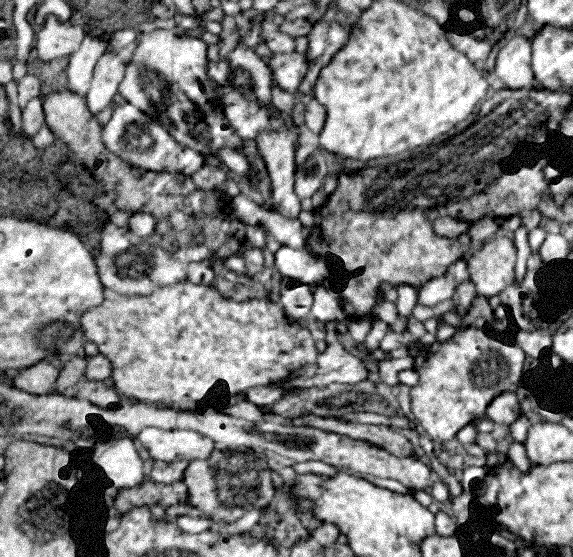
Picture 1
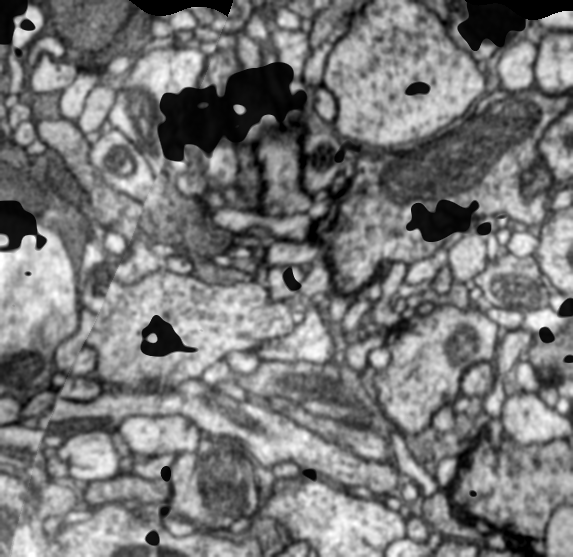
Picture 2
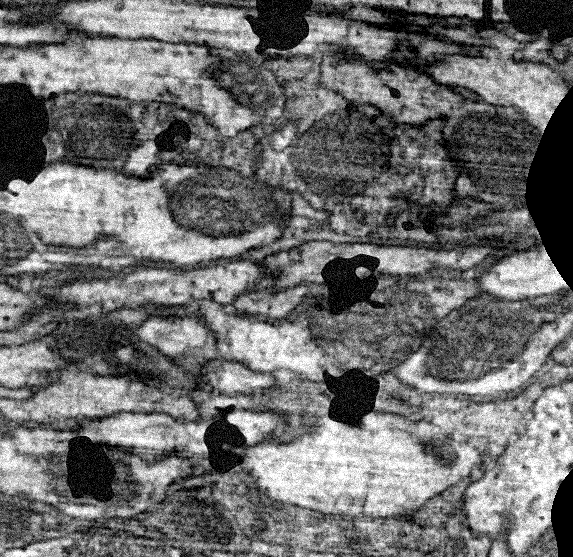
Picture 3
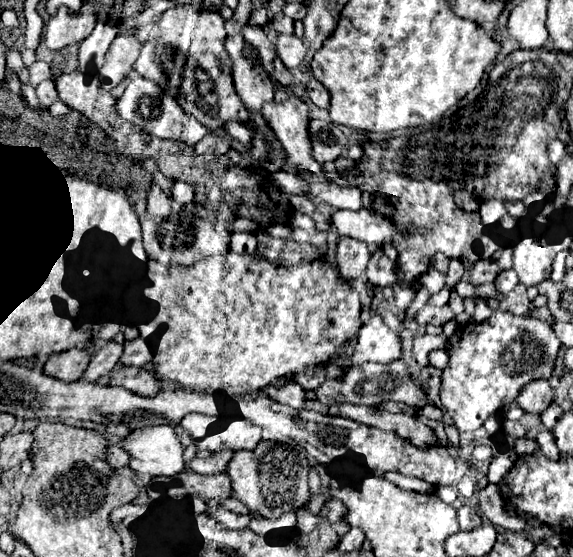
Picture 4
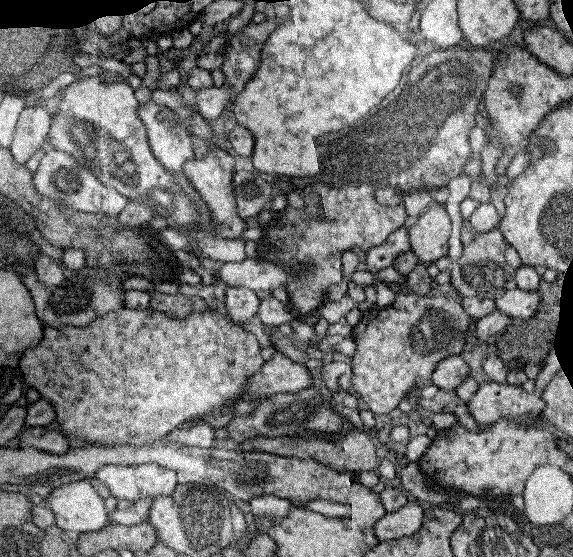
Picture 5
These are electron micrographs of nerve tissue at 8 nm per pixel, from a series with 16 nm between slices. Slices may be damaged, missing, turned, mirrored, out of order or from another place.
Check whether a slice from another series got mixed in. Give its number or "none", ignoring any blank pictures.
3

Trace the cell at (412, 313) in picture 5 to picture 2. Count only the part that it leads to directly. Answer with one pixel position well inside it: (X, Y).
(431, 353)

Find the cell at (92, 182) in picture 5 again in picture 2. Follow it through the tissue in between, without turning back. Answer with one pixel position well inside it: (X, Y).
(121, 165)

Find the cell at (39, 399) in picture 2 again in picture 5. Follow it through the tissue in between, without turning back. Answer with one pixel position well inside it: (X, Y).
(10, 426)

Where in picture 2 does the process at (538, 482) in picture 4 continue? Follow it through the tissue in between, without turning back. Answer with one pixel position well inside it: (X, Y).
(516, 494)

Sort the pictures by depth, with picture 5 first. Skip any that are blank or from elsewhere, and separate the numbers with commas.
5, 4, 1, 2

